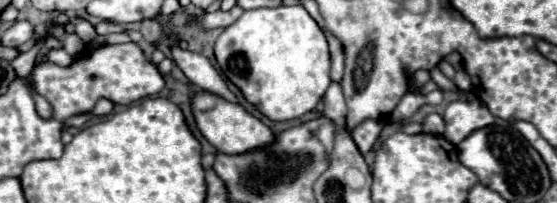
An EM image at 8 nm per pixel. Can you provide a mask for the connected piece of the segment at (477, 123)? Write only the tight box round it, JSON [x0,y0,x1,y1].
[444,100,494,144]

